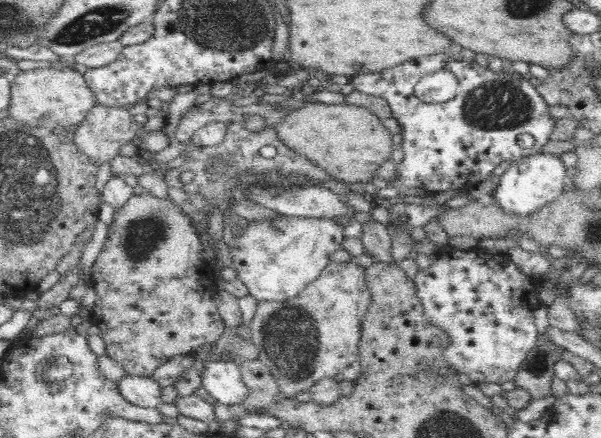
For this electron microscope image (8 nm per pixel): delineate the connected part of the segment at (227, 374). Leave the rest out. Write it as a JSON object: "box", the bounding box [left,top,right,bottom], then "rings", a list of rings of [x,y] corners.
{"box":[201,357,252,406],"rings":[[[222,357],[219,360],[206,362],[201,373],[201,378],[203,387],[218,403],[244,406],[249,402],[252,394],[251,390],[244,383],[242,373],[239,371],[239,362],[234,359]]]}

